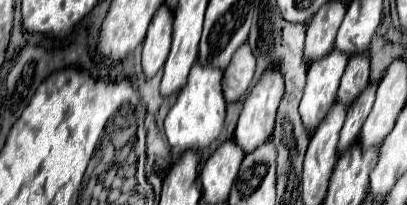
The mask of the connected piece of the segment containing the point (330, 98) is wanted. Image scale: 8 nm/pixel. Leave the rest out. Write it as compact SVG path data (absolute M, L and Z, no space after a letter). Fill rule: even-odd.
M336 48L326 54L326 58L314 60L310 64L304 98L300 102L300 116L310 132L322 122L328 108L336 102L336 90L346 64L348 56Z

